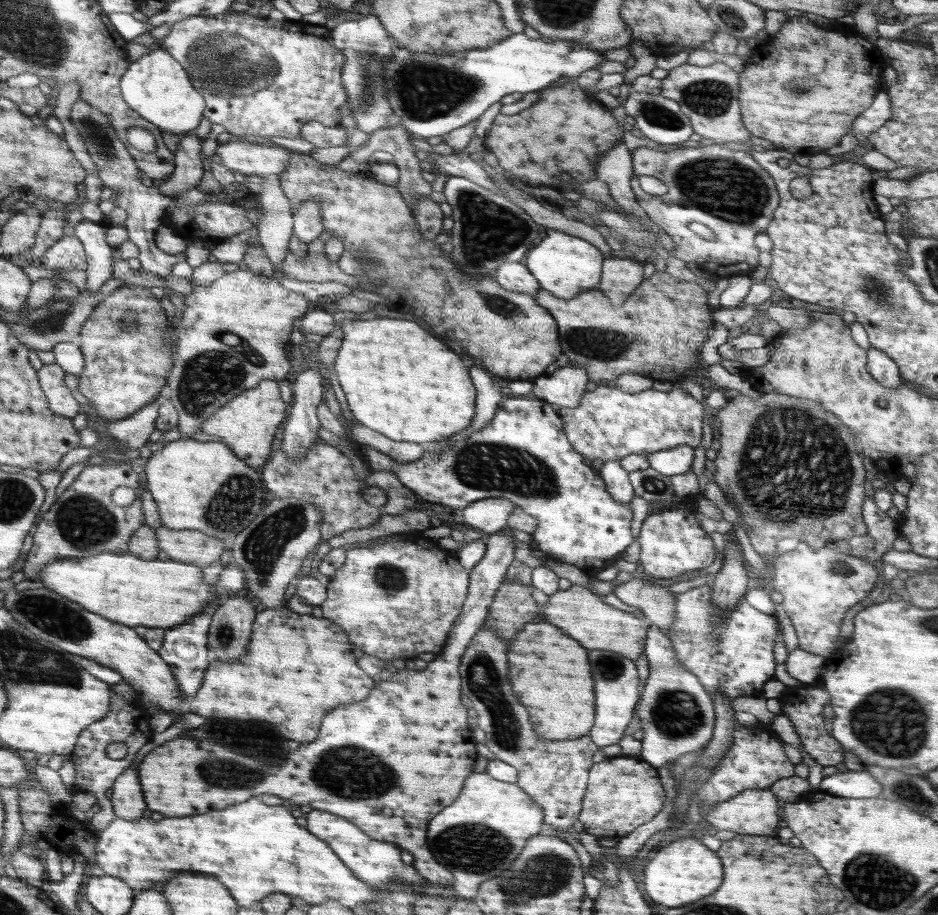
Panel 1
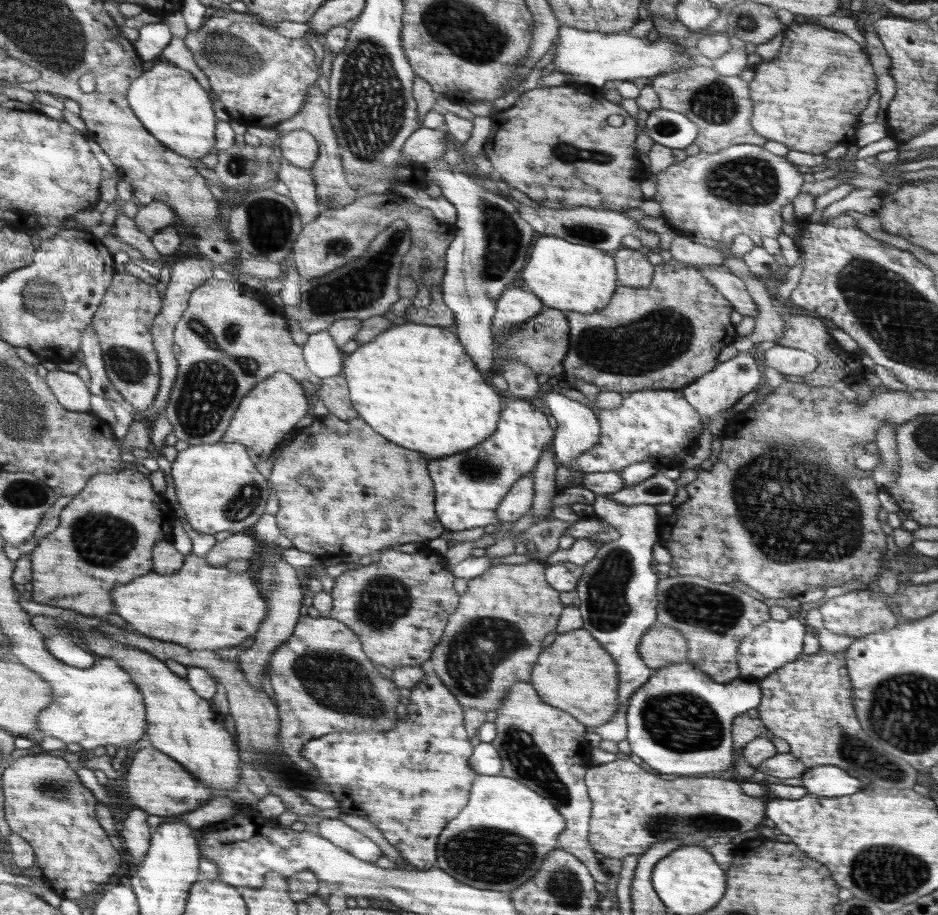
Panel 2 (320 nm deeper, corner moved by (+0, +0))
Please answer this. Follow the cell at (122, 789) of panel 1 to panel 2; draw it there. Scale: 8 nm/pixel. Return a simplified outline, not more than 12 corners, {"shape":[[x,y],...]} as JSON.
{"shape":[[132,810],[120,833],[136,862],[144,860],[153,829],[145,810]]}

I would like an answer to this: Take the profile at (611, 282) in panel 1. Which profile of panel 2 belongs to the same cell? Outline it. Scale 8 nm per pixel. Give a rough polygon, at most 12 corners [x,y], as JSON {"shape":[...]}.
{"shape":[[621,247],[612,253],[617,286],[650,286],[647,255]]}

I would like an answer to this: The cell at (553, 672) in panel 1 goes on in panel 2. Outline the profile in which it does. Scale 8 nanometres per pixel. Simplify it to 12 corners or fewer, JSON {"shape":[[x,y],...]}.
{"shape":[[584,628],[540,654],[530,682],[587,727],[617,713],[616,664]]}

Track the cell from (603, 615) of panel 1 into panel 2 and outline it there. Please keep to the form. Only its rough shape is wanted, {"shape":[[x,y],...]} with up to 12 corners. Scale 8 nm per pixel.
{"shape":[[658,621],[642,635],[652,670],[688,662],[687,640]]}

